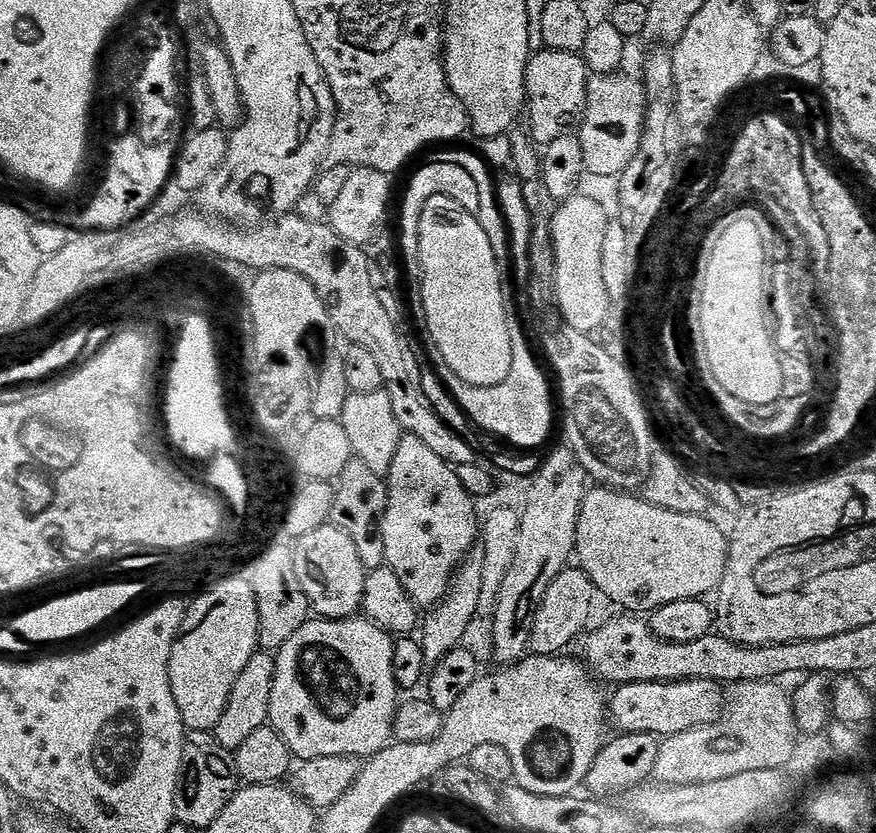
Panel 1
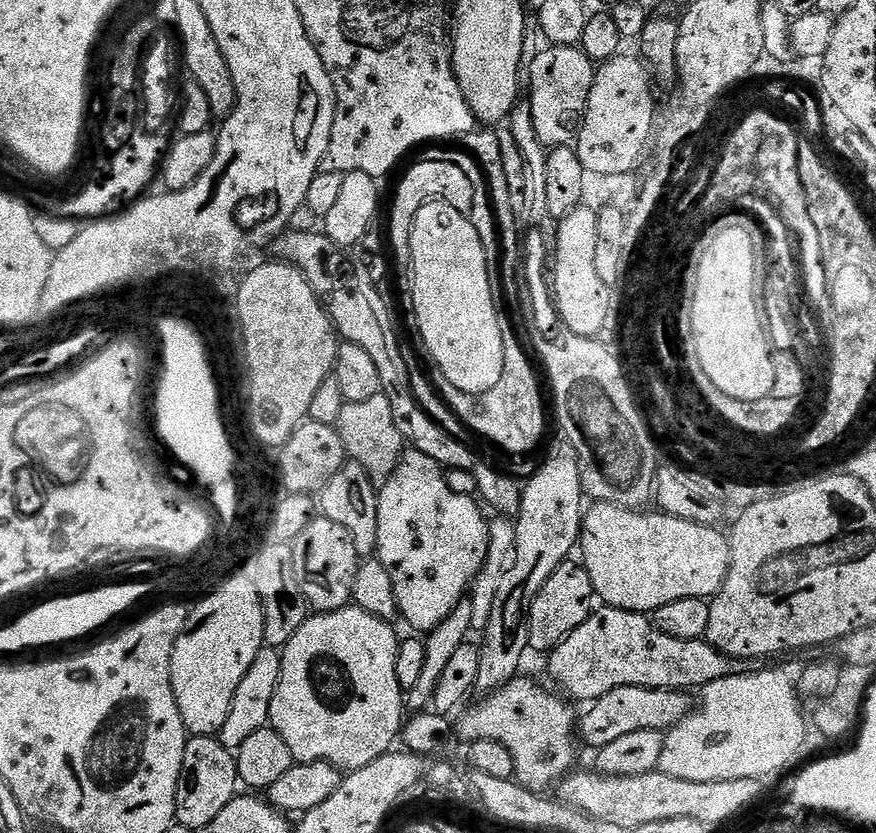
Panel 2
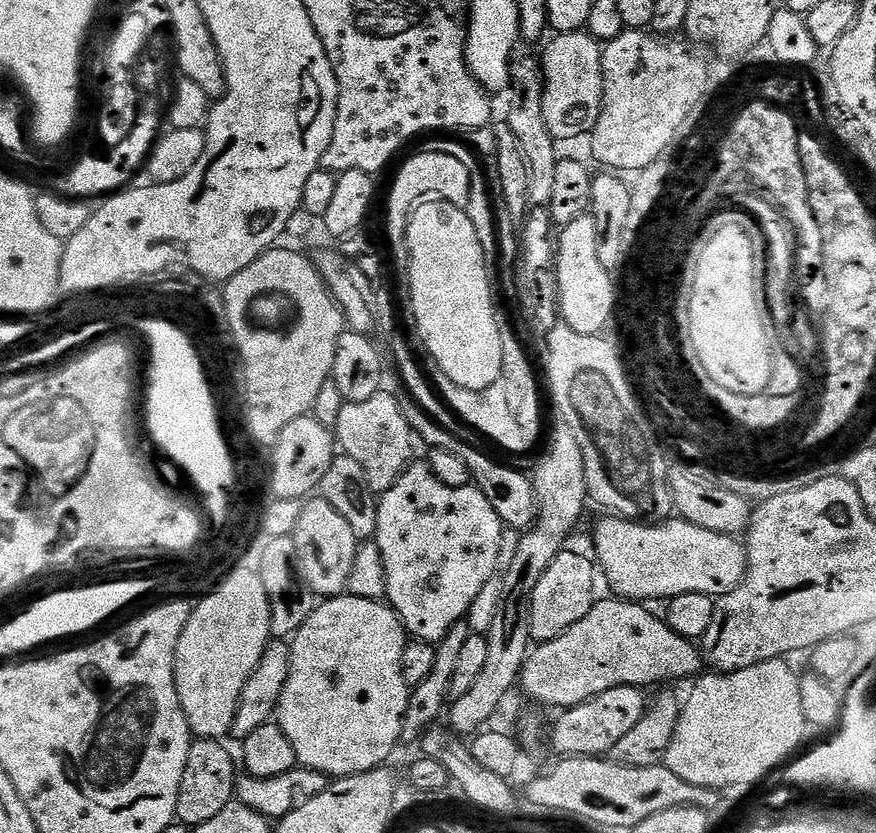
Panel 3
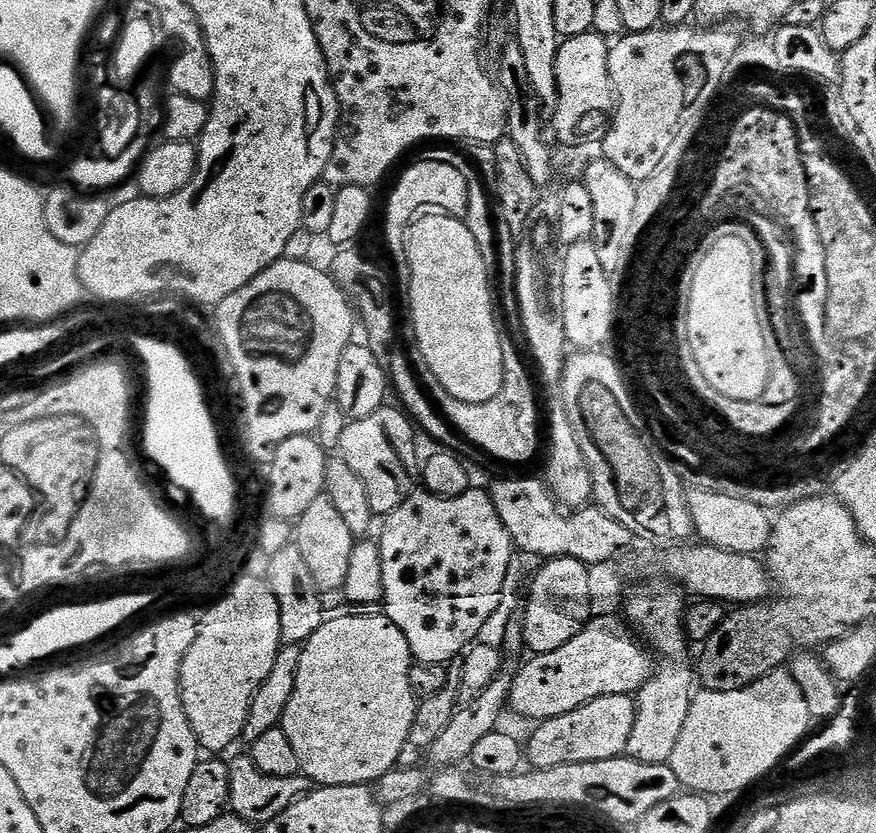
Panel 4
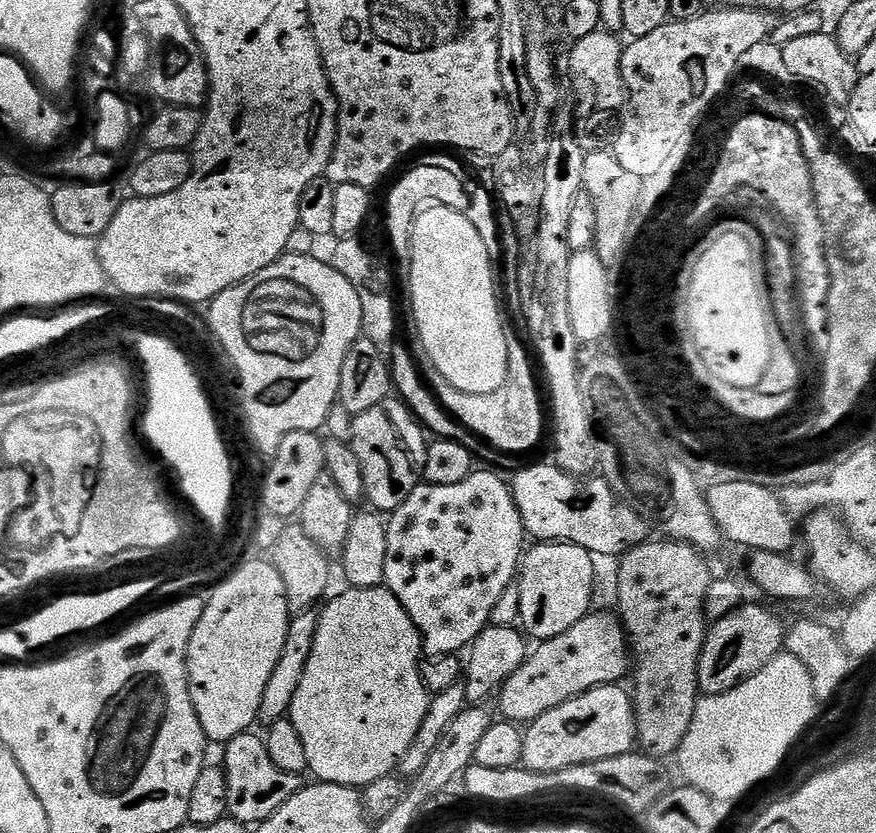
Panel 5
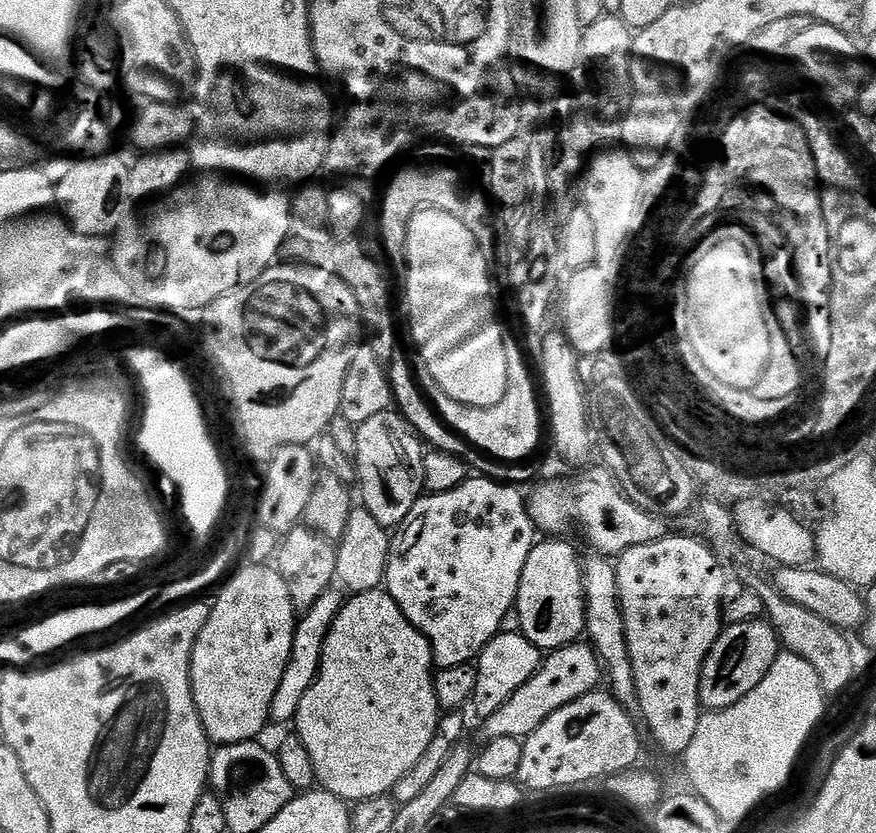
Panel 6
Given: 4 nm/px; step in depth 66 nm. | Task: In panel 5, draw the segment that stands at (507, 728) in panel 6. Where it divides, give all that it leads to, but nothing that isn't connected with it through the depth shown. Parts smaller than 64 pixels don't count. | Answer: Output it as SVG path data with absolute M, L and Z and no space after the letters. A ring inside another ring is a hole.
M589 614L582 618L566 634L558 634L558 638L537 643L525 659L524 665L508 679L498 693L500 712L505 721L517 726L527 725L537 720L546 710L554 710L554 706L562 706L562 702L570 702L591 688L601 688L603 684L615 684L623 681L623 676L630 672L630 645L626 639L623 623L615 615L596 616Z

